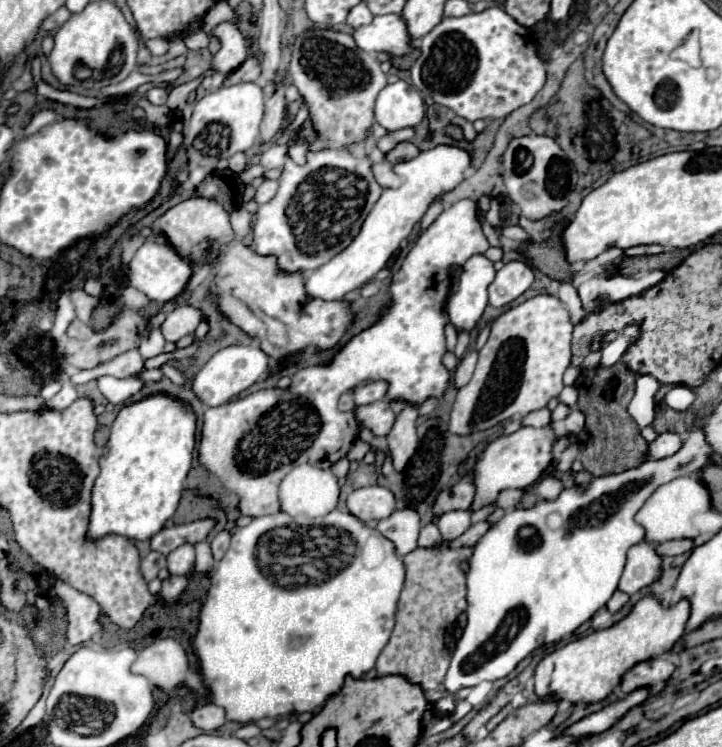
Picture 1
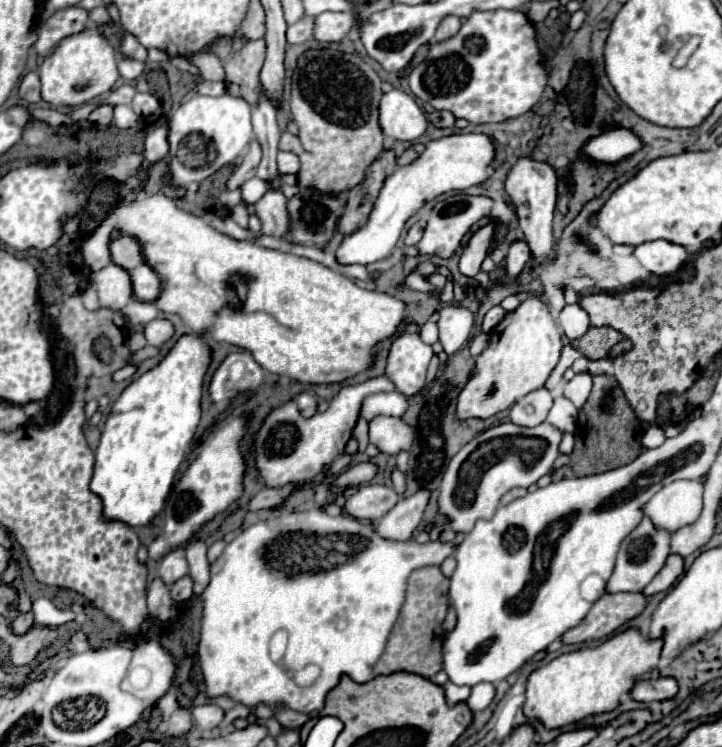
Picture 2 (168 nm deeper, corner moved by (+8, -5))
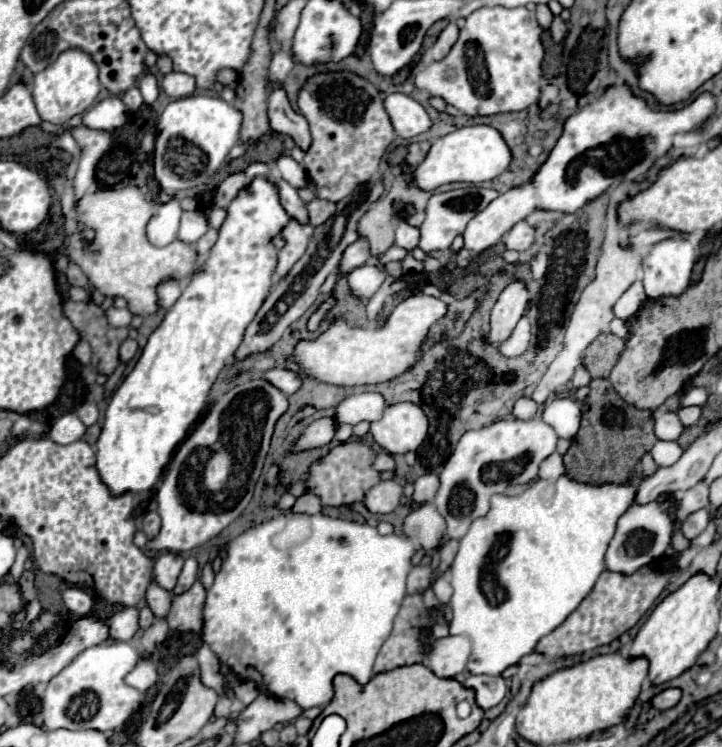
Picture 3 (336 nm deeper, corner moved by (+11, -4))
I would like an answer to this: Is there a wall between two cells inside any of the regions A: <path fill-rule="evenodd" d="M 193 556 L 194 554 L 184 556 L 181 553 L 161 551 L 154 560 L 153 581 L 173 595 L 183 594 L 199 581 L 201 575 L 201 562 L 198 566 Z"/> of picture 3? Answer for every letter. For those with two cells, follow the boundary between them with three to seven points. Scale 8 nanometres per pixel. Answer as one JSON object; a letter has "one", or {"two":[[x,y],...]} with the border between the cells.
{"A":{"two":[[186,556],[177,576],[173,592]]}}

